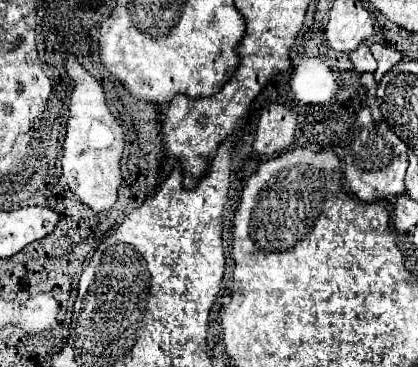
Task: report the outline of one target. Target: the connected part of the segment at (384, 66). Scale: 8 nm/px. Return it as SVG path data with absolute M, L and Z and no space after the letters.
M373 44L371 53L379 64L379 68L374 72L377 82L401 60L401 54L395 50L395 46L389 46L389 44Z

